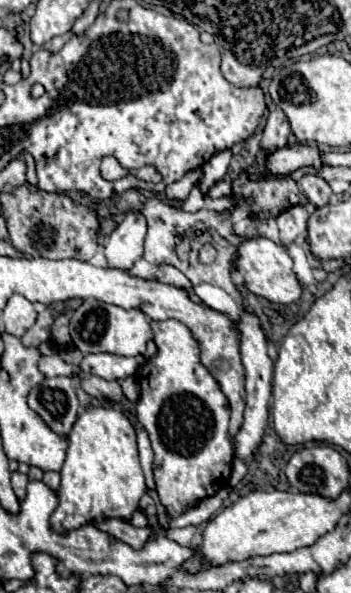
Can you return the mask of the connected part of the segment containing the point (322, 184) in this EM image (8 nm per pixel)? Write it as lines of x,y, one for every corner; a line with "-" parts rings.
306,175
306,177
302,177
302,179
300,179
300,189
302,189
302,193
308,197
308,203
310,203
312,207
316,207
316,209
324,207
324,205
330,201
330,195
332,195
330,185
328,185
324,179
316,177
316,175

